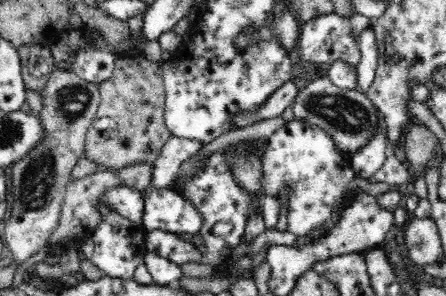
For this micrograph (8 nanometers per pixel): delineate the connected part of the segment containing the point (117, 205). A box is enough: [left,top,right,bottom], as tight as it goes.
[100,186,145,225]

